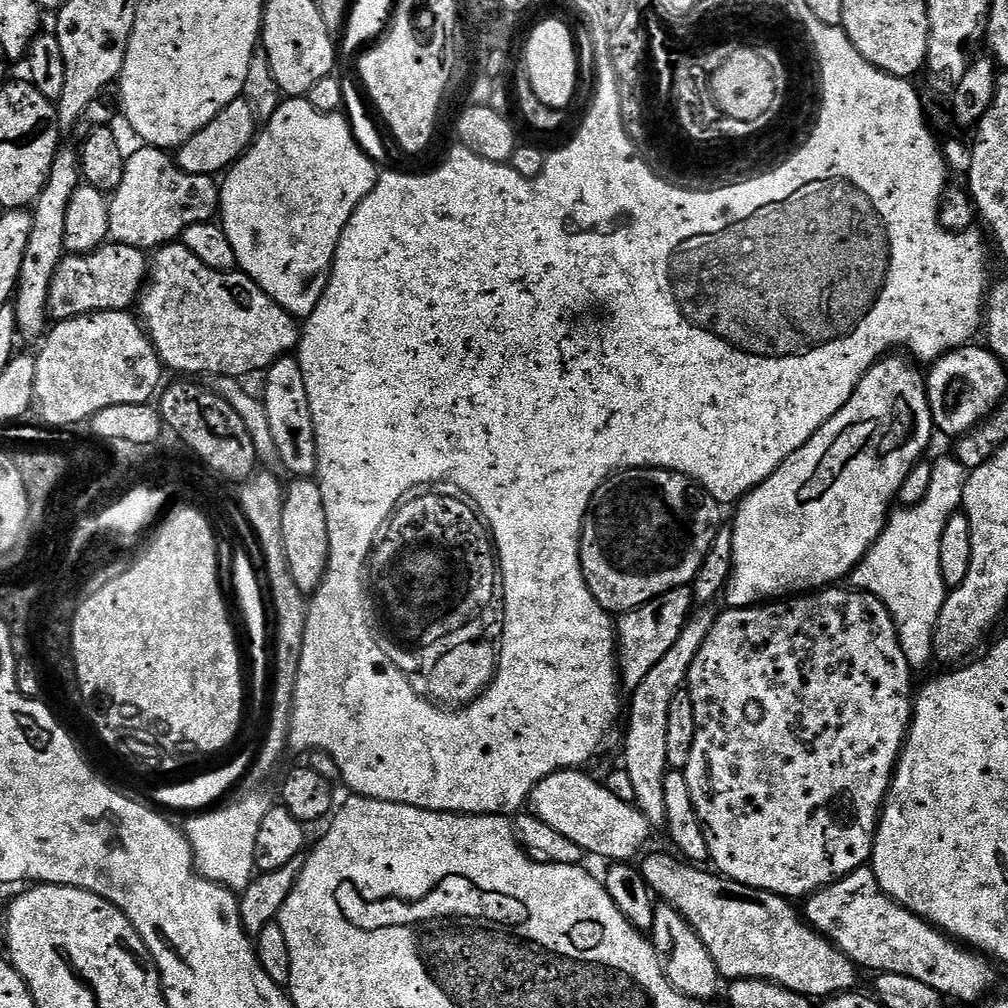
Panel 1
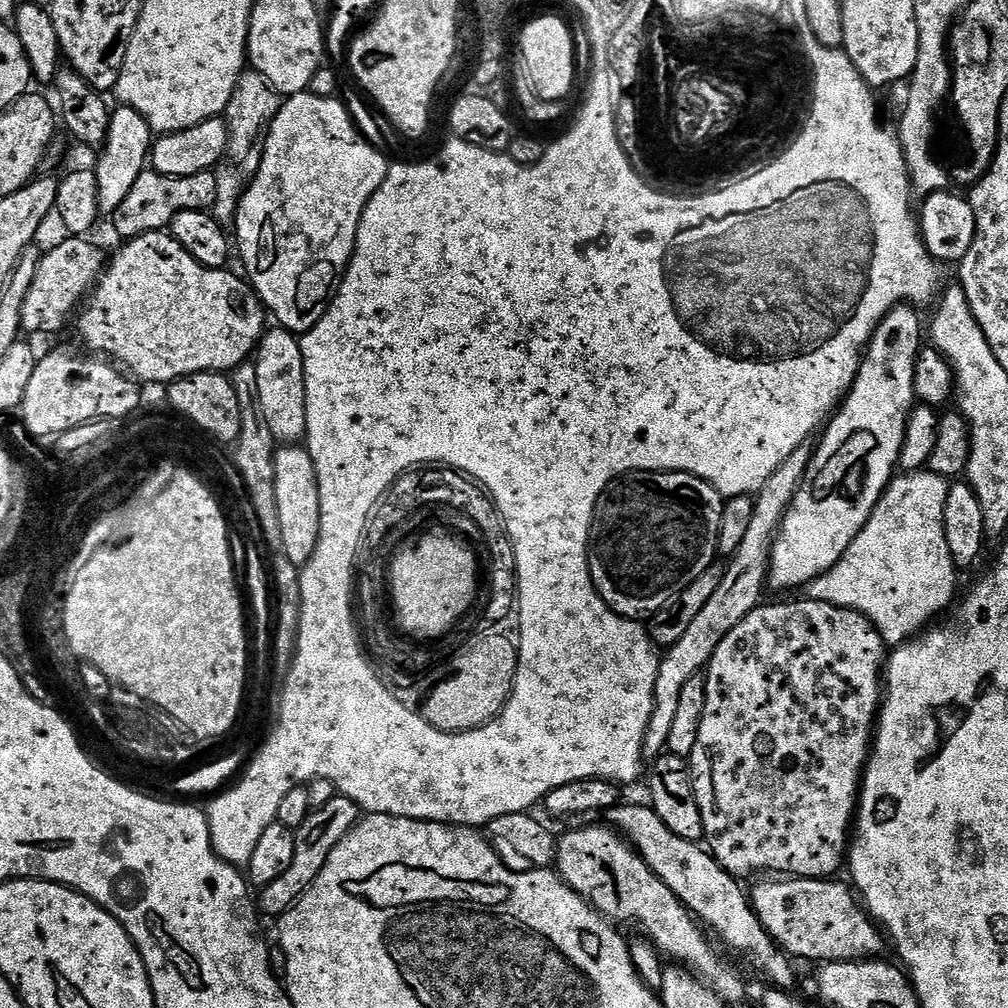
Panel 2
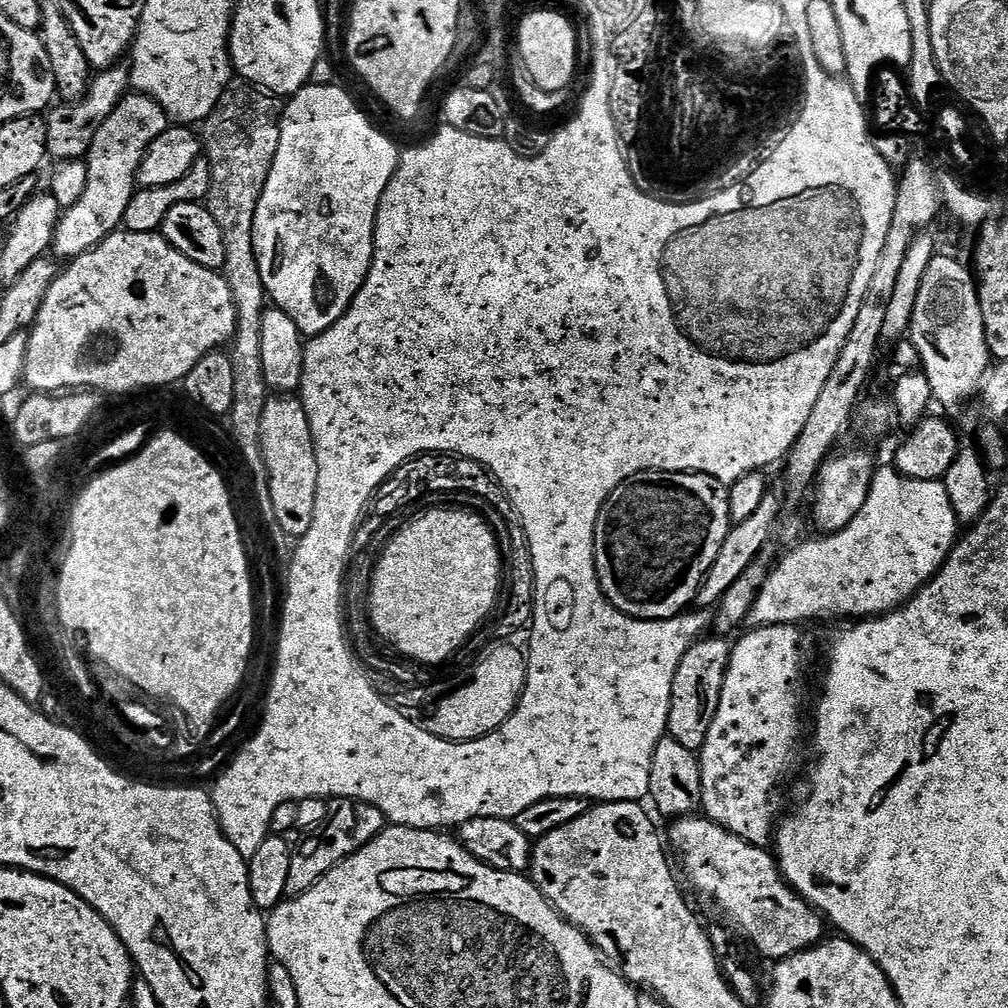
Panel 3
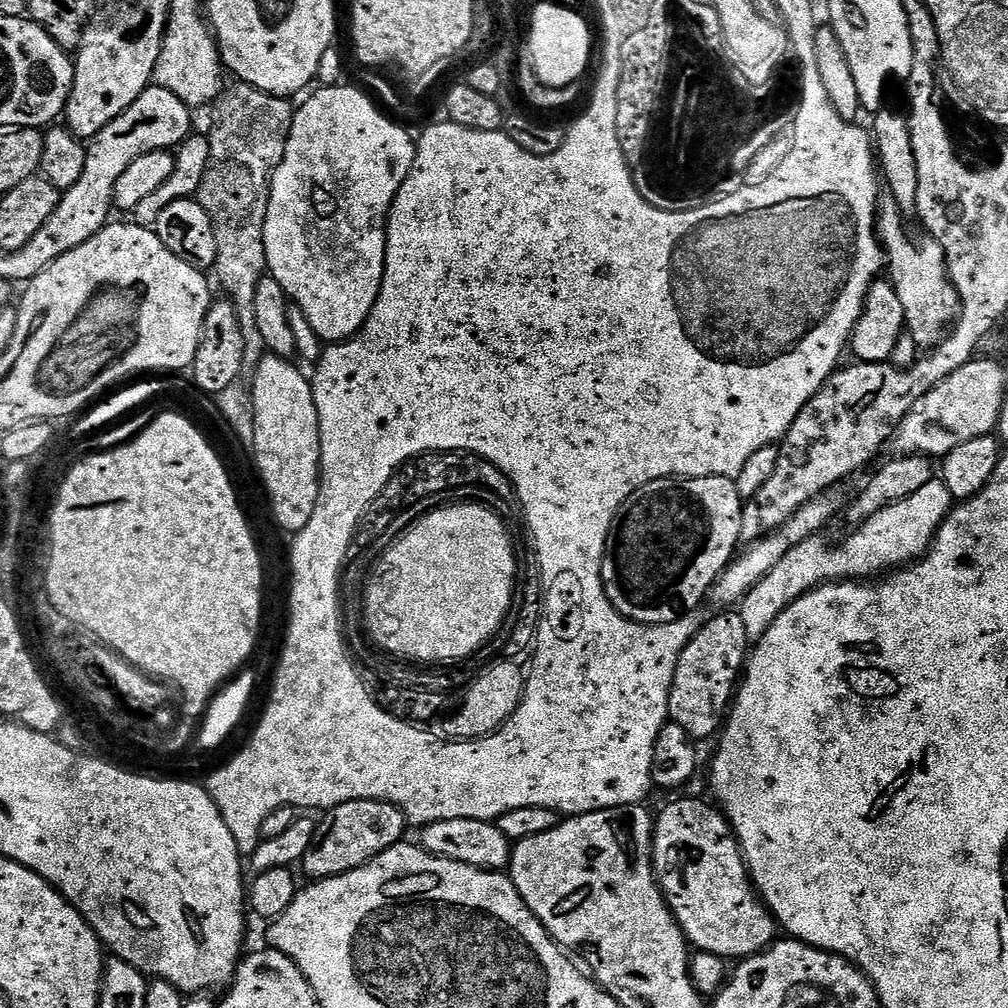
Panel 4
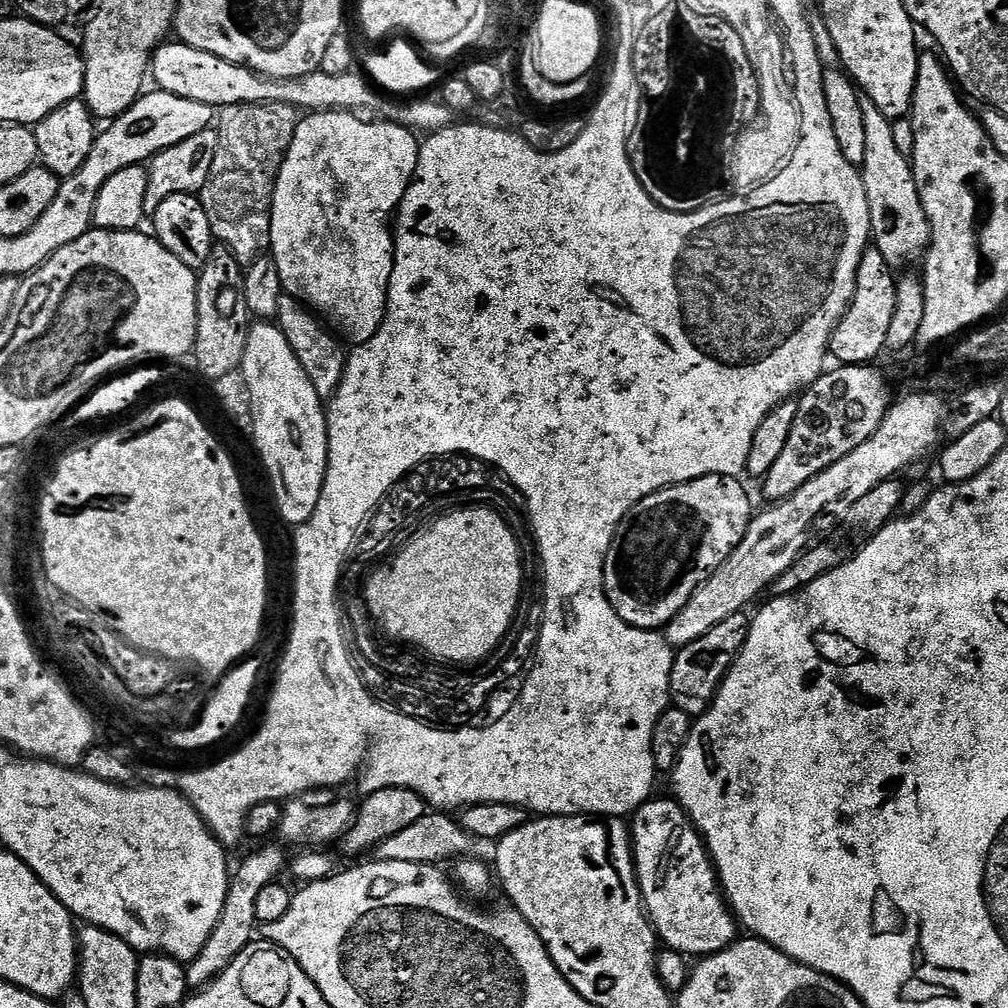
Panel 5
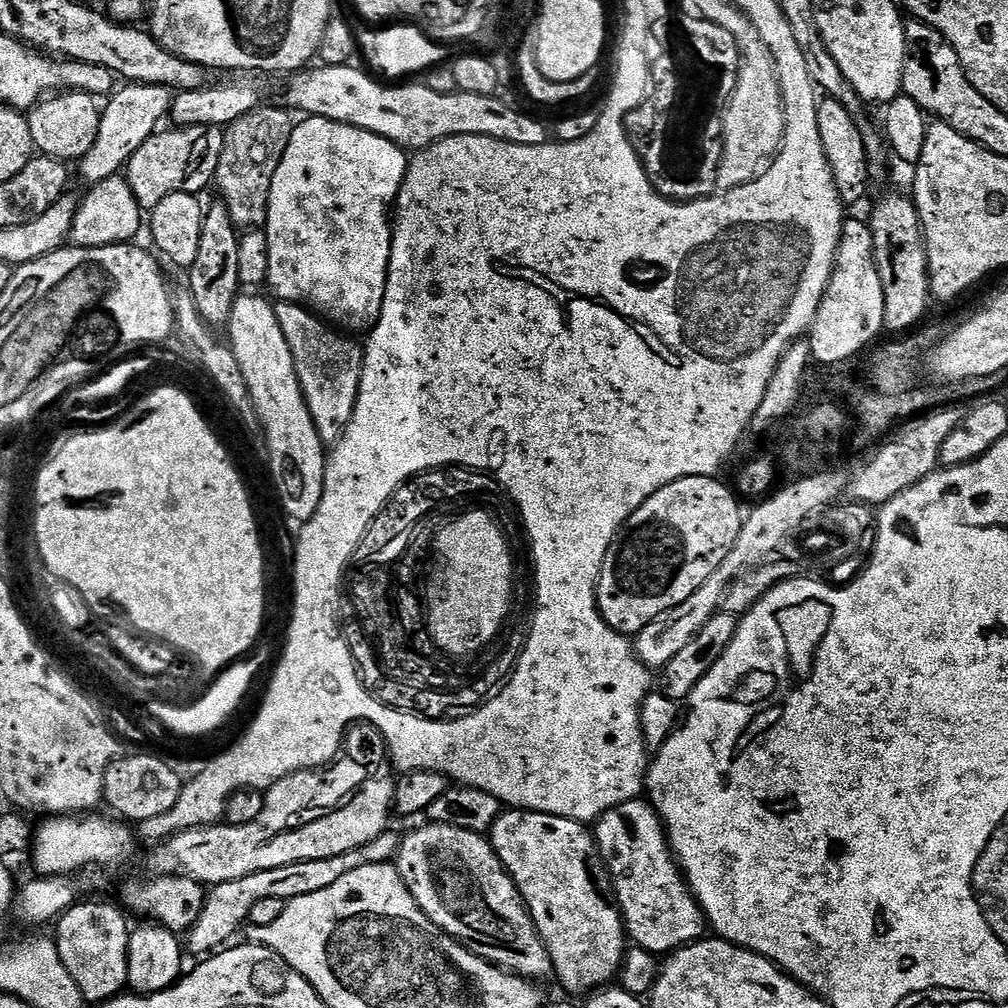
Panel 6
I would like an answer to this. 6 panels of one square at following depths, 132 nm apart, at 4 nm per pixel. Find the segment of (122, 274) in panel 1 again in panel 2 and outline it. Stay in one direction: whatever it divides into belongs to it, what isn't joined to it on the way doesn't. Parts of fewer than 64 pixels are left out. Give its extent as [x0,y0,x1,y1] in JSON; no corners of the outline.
[22,235,106,336]

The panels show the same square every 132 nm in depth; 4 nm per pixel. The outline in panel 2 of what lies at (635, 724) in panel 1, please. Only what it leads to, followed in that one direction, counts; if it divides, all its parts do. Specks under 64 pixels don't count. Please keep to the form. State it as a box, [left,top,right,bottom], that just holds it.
[644,443,814,762]

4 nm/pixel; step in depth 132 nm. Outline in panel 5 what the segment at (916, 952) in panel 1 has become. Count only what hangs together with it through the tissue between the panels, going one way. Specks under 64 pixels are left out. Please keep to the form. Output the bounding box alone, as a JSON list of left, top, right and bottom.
[630,798,738,958]

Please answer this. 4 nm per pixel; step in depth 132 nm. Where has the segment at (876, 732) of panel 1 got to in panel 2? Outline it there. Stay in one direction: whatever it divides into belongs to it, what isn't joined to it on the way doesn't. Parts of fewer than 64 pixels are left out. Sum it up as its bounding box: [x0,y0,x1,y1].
[690,598,886,880]

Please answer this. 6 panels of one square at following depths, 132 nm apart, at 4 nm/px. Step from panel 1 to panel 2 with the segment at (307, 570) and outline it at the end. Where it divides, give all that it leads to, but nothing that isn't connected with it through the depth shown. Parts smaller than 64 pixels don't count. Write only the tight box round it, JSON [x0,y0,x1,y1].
[274,446,322,565]

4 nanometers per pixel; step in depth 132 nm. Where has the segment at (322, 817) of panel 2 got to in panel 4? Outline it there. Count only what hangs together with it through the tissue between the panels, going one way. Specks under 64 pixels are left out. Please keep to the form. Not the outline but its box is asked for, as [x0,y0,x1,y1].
[302,800,410,882]

